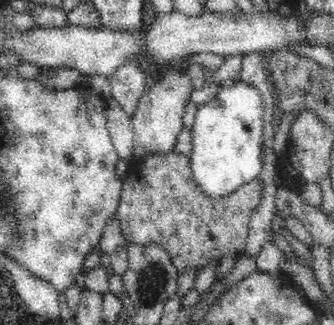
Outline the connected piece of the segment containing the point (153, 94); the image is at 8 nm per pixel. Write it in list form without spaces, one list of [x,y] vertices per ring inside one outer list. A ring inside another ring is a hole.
[[[192,67],[178,72],[178,70],[170,70],[162,73],[162,76],[154,86],[152,85],[145,96],[141,98],[141,104],[138,105],[137,113],[131,118],[134,126],[134,148],[133,158],[143,158],[148,154],[164,154],[174,150],[176,138],[183,128],[183,116],[190,104],[190,96],[192,96],[192,78],[190,71]]]

